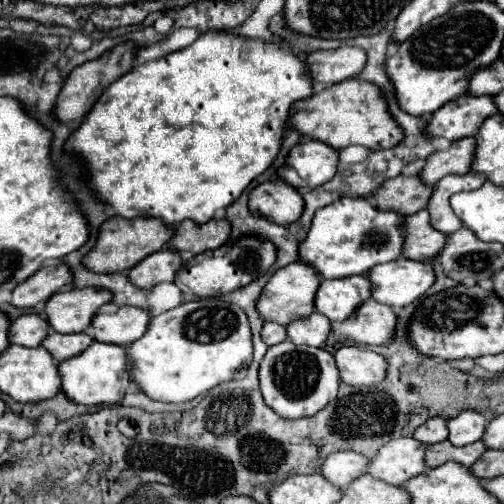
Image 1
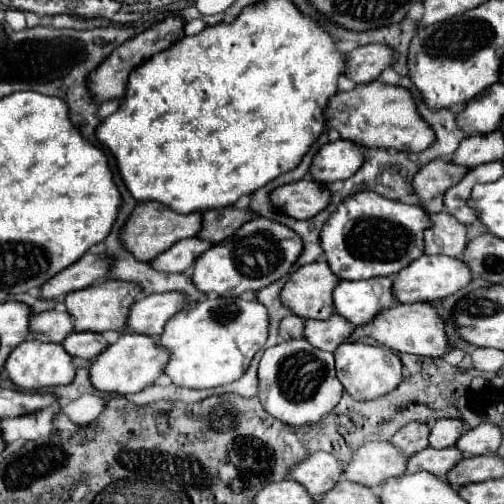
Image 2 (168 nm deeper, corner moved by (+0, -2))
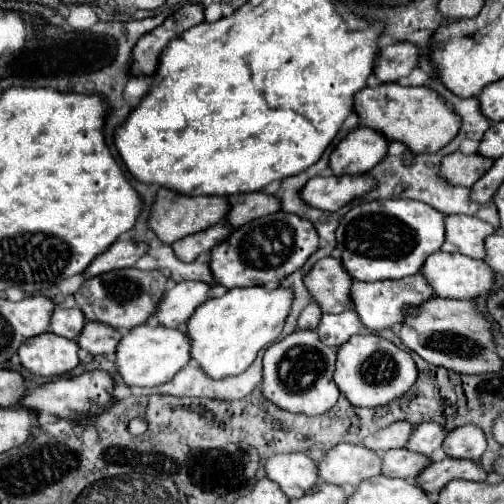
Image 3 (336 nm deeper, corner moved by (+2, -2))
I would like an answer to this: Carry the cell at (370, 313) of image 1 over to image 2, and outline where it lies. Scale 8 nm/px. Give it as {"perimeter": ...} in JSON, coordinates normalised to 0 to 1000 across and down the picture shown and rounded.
{"perimeter":[[[823,599],[823,603],[784,603],[776,615],[760,615],[740,639],[712,647],[700,663],[700,679],[716,667],[740,667],[752,683],[788,694],[812,698],[847,710],[879,710],[895,698],[895,683],[883,667],[883,643],[871,631],[863,607],[855,599]]]}

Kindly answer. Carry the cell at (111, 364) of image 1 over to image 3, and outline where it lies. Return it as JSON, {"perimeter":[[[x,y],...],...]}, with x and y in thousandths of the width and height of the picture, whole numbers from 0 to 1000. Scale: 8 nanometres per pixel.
{"perimeter":[[[280,643],[260,651],[252,667],[240,671],[228,698],[228,730],[252,766],[315,766],[335,758],[367,722],[375,718],[375,683],[359,655],[323,651],[308,643]]]}

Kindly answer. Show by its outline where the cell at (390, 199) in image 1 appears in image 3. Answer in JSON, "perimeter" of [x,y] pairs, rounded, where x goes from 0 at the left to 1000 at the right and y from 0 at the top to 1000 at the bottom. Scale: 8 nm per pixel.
{"perimeter":[[[911,298],[899,306],[887,306],[875,325],[871,325],[871,349],[883,361],[895,361],[899,369],[938,369],[938,361],[946,361],[946,353],[954,353],[954,345],[962,345],[962,337],[970,337],[970,329],[978,325],[978,317],[966,317],[950,306],[915,306]]]}

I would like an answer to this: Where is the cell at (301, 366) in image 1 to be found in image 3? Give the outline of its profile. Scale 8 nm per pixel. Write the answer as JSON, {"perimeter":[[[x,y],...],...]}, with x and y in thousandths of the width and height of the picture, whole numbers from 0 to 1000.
{"perimeter":[[[585,655],[565,667],[558,679],[538,683],[522,706],[522,758],[518,778],[522,786],[542,798],[550,810],[605,821],[605,825],[637,825],[657,813],[677,778],[661,758],[665,734],[665,706],[669,690],[645,687],[625,655]]]}

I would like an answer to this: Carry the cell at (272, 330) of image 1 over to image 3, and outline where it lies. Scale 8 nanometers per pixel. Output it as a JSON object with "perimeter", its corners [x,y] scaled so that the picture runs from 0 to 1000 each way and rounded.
{"perimeter":[[[617,599],[617,603],[593,623],[593,631],[589,631],[589,651],[593,651],[593,655],[609,655],[609,651],[625,655],[633,631],[637,631],[637,615],[633,615],[629,603]]]}

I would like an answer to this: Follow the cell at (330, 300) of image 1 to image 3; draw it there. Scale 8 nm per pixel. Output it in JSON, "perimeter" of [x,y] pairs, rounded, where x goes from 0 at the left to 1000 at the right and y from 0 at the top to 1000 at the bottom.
{"perimeter":[[[819,544],[796,556],[752,556],[752,560],[700,560],[696,567],[696,599],[704,607],[704,619],[724,651],[732,655],[760,655],[780,651],[792,639],[800,639],[800,627],[808,611],[831,607],[843,595],[859,591],[859,575],[851,575],[851,563],[835,544]]]}

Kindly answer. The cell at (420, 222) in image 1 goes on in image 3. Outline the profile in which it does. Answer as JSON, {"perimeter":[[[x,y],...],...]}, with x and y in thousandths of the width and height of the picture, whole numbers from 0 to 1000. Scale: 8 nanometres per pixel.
{"perimeter":[[[923,425],[883,429],[883,480],[879,500],[911,500],[935,512],[958,512],[958,476],[986,460],[982,448]]]}

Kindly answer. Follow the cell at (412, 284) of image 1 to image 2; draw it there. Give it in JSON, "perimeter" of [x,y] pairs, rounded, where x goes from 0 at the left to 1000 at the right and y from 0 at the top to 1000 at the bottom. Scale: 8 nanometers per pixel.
{"perimeter":[[[835,508],[823,520],[815,520],[815,528],[800,532],[788,548],[784,548],[784,567],[780,579],[792,591],[792,599],[863,599],[875,595],[883,587],[903,583],[907,575],[923,571],[935,560],[935,536],[931,528],[911,516],[911,512],[895,512],[895,508]]]}

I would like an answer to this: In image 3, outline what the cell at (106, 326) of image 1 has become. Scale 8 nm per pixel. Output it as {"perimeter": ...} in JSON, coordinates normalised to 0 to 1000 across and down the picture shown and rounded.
{"perimeter":[[[351,560],[312,603],[300,639],[363,655],[387,611],[411,595],[411,575],[415,567],[403,560]]]}

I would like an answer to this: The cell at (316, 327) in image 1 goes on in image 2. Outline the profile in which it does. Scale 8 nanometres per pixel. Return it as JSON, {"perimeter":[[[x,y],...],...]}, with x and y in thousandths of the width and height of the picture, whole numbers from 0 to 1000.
{"perimeter":[[[661,623],[649,635],[609,635],[605,643],[605,671],[637,694],[665,698],[681,679],[688,679],[704,659],[704,647],[696,639],[685,639],[685,631],[673,631],[673,623]]]}

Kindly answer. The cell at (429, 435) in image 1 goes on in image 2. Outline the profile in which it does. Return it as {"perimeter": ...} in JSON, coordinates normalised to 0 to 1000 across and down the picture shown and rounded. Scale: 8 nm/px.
{"perimeter":[[[812,837],[776,869],[776,881],[788,885],[800,901],[819,905],[823,897],[851,885],[851,845],[831,837]]]}

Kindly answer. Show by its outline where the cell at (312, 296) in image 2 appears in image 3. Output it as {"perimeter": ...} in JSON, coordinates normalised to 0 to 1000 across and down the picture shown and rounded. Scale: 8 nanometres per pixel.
{"perimeter":[[[637,512],[601,556],[617,595],[637,611],[637,619],[673,623],[700,615],[700,603],[692,599],[692,567],[700,556],[685,544],[673,512]]]}

